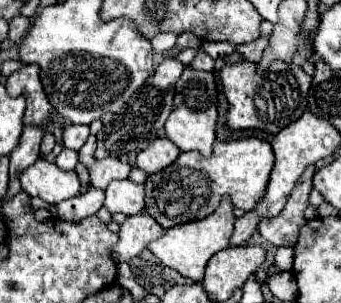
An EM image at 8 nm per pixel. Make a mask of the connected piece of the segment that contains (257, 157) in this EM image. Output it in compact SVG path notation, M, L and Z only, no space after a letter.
M257 137L239 141L215 141L211 157L203 157L197 151L185 151L167 169L147 175L145 211L163 229L169 229L181 223L205 219L217 209L221 197L227 193L235 207L243 211L255 209L259 197L263 197L263 187L267 187L273 161L275 157L271 153L271 145Z

